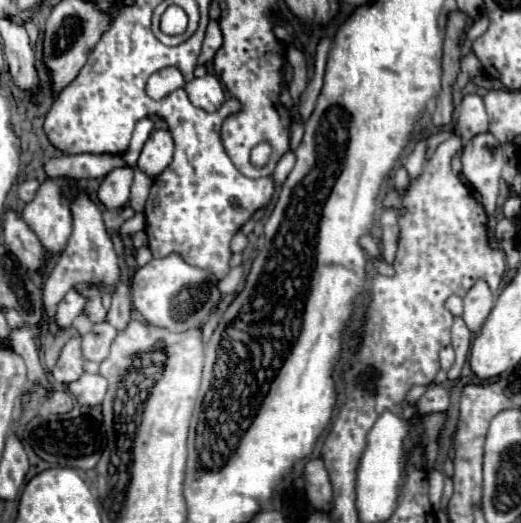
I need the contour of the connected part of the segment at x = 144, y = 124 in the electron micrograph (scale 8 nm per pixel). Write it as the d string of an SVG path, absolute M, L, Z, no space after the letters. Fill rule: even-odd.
M149 115L149 117L145 117L145 119L141 119L141 121L137 123L135 133L133 133L133 139L131 139L131 145L129 145L127 153L123 155L129 165L135 165L135 163L137 163L137 157L139 157L139 153L141 153L141 147L143 147L143 143L147 141L147 137L149 137L151 131L153 131L153 123L155 123L155 117L153 117L153 115Z

